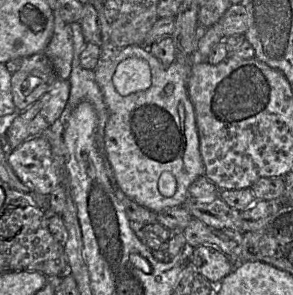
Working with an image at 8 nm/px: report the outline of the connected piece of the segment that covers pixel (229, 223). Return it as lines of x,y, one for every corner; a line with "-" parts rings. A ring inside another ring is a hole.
220,197
211,201
188,199
184,205
193,218
217,230
230,229
241,235
241,212
231,208

